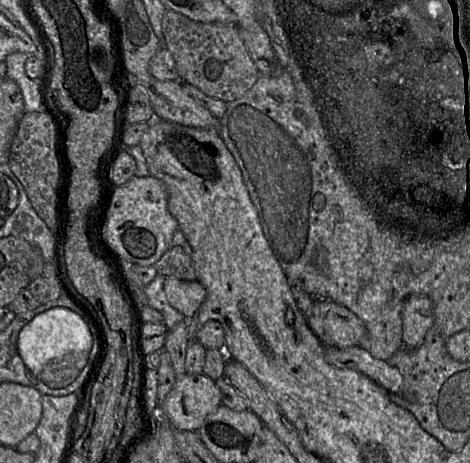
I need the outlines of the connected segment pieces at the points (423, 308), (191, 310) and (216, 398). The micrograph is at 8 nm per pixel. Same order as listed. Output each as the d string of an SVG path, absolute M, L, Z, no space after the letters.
M420 295L406 298L402 309L402 347L409 350L419 347L433 323L434 314L429 298Z
M166 277L163 289L169 304L186 319L192 318L207 296L205 287L198 281Z
M205 374L177 377L163 403L164 417L175 431L198 431L221 405L222 393L216 381Z

